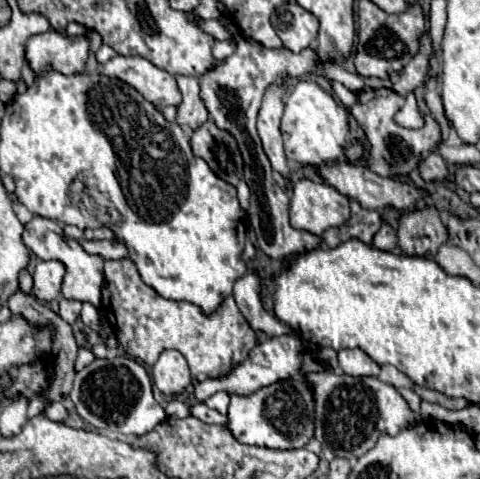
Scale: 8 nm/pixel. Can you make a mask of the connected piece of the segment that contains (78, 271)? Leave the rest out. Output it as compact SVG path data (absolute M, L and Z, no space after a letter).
M32 216L28 224L24 224L22 232L24 244L42 260L60 260L66 266L66 276L62 282L61 292L65 298L70 300L80 300L80 302L90 302L94 306L100 306L100 288L104 282L104 258L98 254L88 254L80 242L68 240L64 236L62 224L42 218L42 216Z

